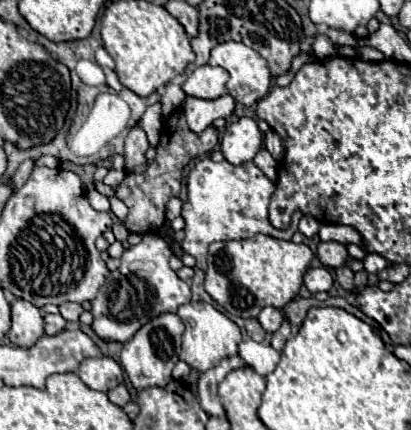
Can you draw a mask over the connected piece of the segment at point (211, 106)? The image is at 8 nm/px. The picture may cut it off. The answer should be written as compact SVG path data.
M222 95L212 101L186 97L186 101L184 101L184 115L188 119L188 127L194 133L204 131L220 117L224 117L224 119L230 117L234 113L234 109L236 109L236 101L232 95Z

